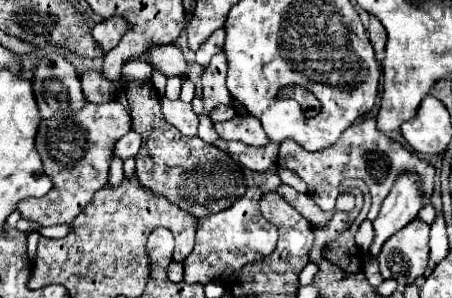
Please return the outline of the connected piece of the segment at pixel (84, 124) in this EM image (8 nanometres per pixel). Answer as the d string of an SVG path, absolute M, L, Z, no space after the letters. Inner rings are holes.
M87 102L79 112L51 120L41 120L35 148L43 160L43 172L51 178L53 188L43 198L27 198L17 204L21 218L37 222L39 226L57 226L73 222L79 212L91 202L93 194L107 184L109 162L115 142L131 130L131 116L119 102L91 104Z

